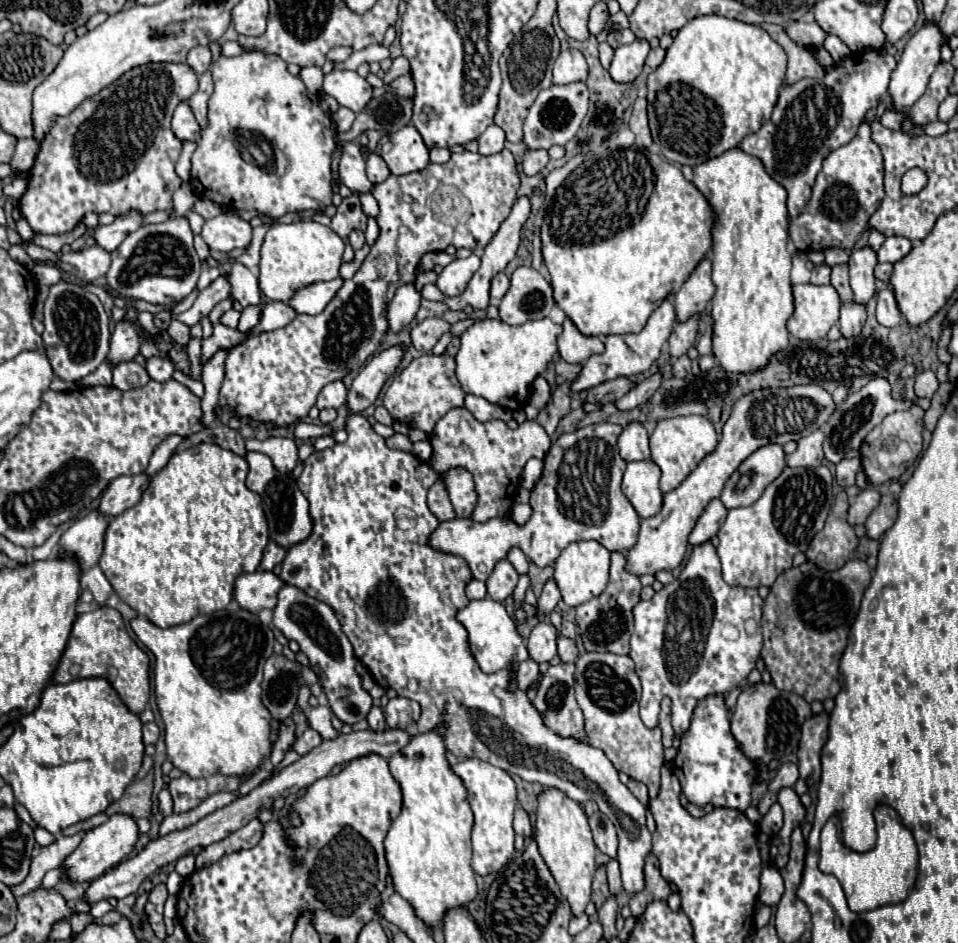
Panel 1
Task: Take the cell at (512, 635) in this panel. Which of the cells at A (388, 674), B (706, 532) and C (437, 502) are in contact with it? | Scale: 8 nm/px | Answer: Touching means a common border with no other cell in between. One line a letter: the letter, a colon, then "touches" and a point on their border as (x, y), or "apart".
A: touches (468, 643)
B: apart
C: apart

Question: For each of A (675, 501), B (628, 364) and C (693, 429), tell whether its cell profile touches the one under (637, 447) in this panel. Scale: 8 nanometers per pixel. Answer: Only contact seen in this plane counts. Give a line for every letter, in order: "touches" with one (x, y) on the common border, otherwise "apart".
A: apart
B: apart
C: touches (649, 445)

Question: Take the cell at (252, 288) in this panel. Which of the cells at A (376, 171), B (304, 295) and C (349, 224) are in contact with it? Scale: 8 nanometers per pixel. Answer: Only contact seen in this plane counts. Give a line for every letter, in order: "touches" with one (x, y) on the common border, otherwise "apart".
A: apart
B: apart
C: apart

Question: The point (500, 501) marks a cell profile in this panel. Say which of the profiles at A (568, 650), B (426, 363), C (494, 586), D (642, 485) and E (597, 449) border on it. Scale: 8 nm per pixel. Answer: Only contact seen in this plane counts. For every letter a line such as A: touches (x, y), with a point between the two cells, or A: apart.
A: apart
B: touches (442, 417)
C: apart
D: apart
E: touches (489, 519)

